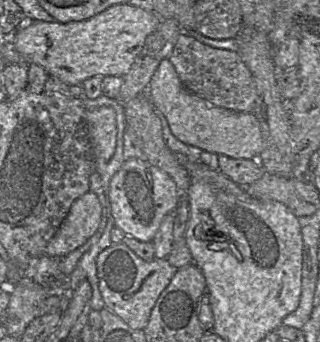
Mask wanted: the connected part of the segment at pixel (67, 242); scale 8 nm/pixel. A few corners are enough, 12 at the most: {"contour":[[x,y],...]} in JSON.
{"contour":[[88,191],[72,205],[45,255],[61,259],[98,230],[102,206]]}

